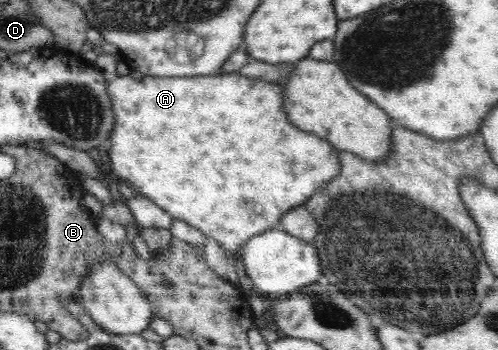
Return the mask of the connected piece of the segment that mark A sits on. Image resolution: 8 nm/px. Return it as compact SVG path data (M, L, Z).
M214 73L196 76L158 77L158 76L116 76L108 80L108 96L112 98L112 108L115 111L116 123L108 137L110 148L108 155L111 163L110 180L116 185L118 181L125 181L132 189L139 194L148 197L156 205L168 211L173 218L180 219L204 232L226 250L236 253L242 244L255 235L264 231L276 228L276 223L282 219L282 215L291 209L302 206L306 199L310 199L324 183L338 178L340 175L339 150L328 140L322 139L313 133L304 133L298 127L290 125L286 117L286 110L282 109L284 103L284 91L277 83L258 80L232 73Z

